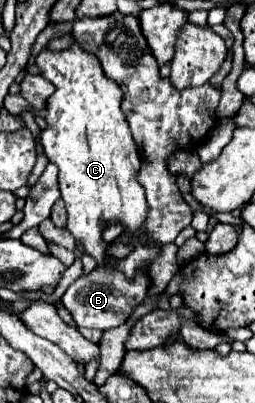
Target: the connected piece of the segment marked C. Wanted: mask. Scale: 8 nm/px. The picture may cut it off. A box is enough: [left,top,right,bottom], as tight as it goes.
[36,38,162,282]

